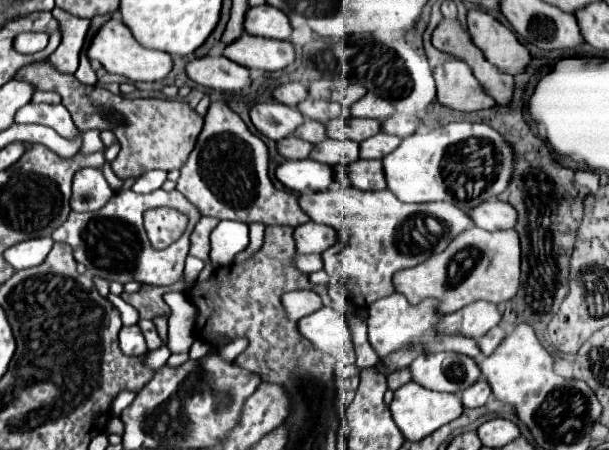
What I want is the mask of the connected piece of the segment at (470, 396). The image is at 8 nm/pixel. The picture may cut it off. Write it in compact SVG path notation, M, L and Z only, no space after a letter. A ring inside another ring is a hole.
M479 379L477 383L473 383L471 387L467 387L461 395L461 401L463 401L463 407L481 407L487 403L487 399L491 397L491 389L487 385L485 379Z

